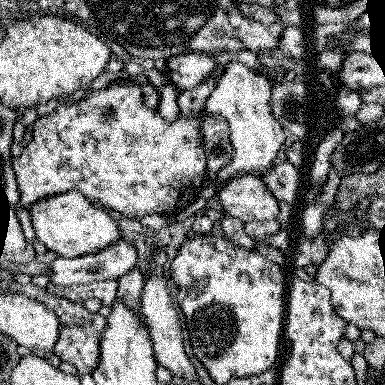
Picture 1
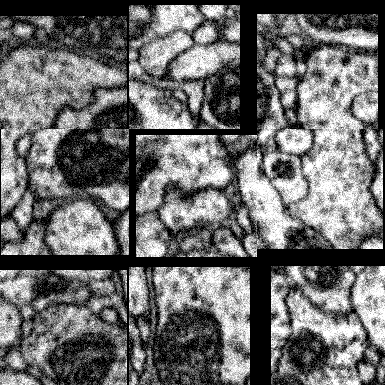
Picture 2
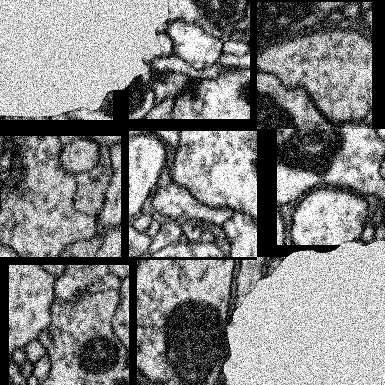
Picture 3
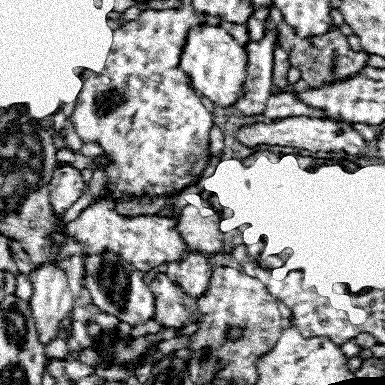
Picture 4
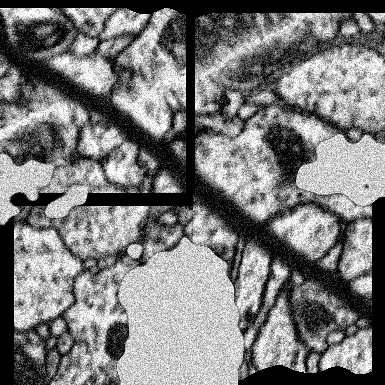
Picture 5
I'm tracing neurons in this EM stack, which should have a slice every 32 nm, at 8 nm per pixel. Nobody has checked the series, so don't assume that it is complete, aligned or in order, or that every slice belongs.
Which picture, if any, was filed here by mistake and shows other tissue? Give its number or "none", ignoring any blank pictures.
none

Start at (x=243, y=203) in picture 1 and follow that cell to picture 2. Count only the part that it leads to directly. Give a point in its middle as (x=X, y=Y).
(x=210, y=207)

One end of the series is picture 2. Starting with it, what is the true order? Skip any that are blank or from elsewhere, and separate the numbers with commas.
2, 3, 5, 4, 1

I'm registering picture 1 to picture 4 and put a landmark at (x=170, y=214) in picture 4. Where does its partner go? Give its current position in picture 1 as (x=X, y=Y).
(x=230, y=169)

